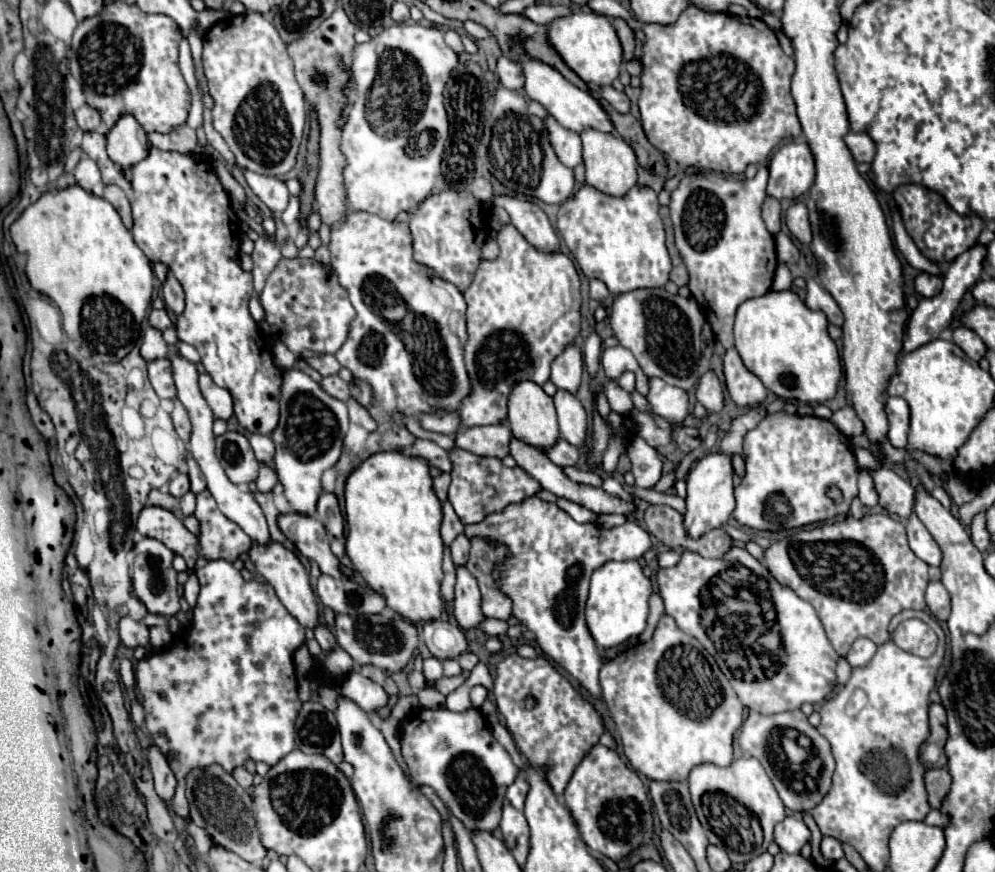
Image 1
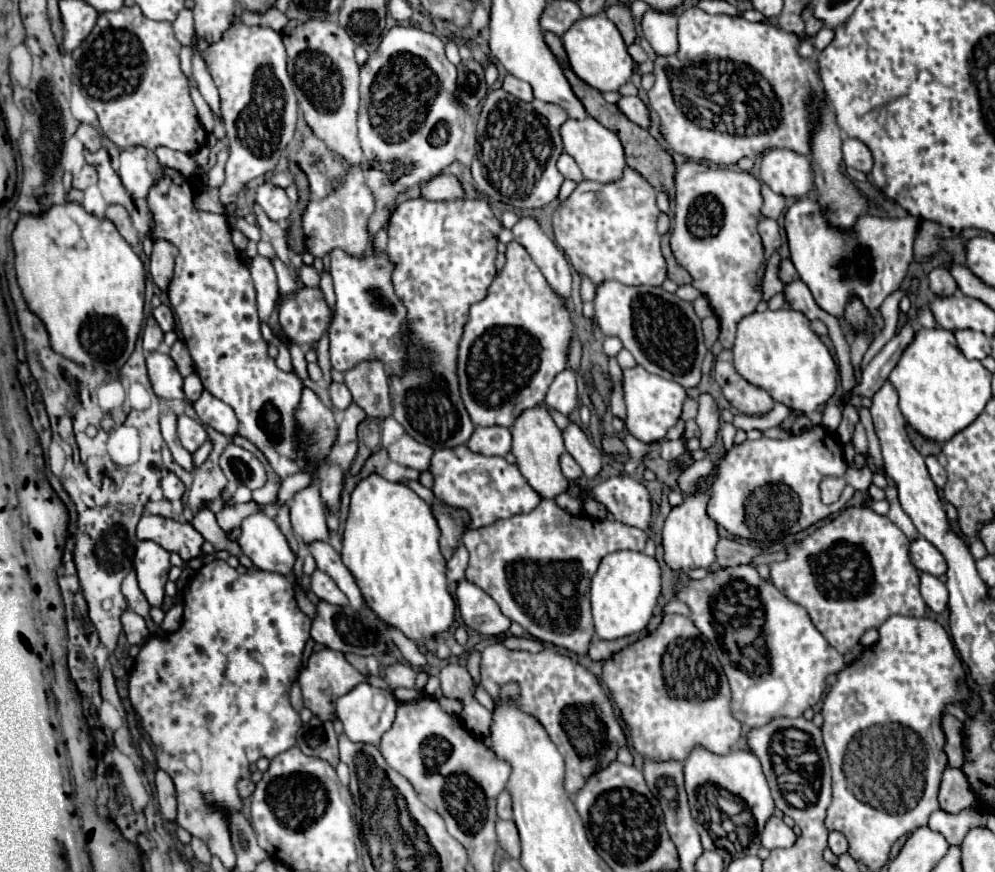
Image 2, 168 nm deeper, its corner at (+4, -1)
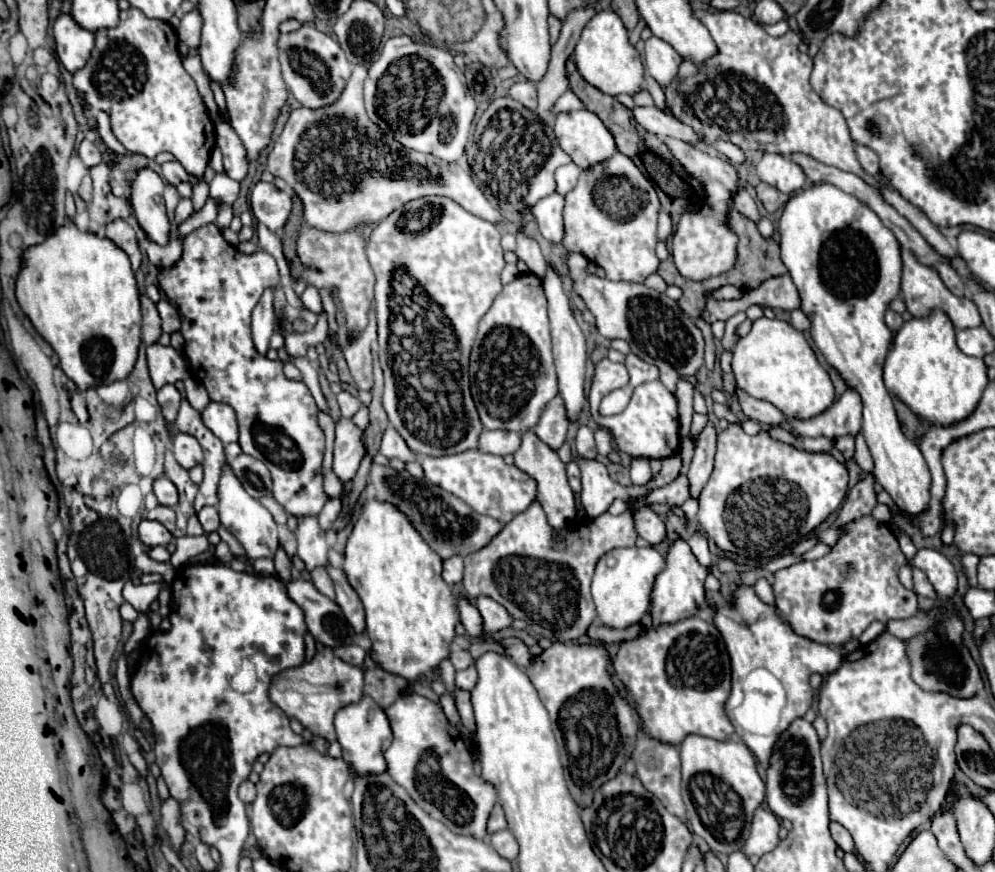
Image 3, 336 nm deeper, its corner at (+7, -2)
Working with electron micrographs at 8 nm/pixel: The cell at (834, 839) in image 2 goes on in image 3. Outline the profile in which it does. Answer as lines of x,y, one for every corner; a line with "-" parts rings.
831,822
831,838
835,840
835,844
843,850
843,852
853,852
855,846
853,846
853,838
851,834
837,822

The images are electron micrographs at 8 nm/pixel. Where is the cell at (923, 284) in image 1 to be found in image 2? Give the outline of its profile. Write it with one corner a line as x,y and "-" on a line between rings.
936,267
928,275
930,279
930,291
934,295
954,295
958,291
958,285
954,277
950,277
950,271
946,267

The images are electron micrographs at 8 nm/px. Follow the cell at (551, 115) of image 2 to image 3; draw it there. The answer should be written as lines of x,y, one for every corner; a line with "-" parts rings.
565,90
563,98
559,98
559,102
555,102
555,106
551,108
551,114
557,116
557,114
563,114
563,112
581,110
581,108
583,108
583,102
571,90

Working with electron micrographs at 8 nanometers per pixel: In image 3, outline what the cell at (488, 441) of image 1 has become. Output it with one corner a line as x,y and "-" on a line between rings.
483,430
479,436
479,450
497,456
513,454
519,448
519,444
519,434
509,430

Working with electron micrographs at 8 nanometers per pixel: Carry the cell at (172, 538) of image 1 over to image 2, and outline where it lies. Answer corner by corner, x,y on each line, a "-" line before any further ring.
144,513
138,523
138,539
154,541
166,551
178,553
184,561
198,557
204,537
186,521
174,521

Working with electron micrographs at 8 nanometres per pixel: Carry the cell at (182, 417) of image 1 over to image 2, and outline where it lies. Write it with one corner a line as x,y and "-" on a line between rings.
188,415
178,417
178,437
180,437
182,447
190,453
194,453
208,439
204,427
198,421
190,419

